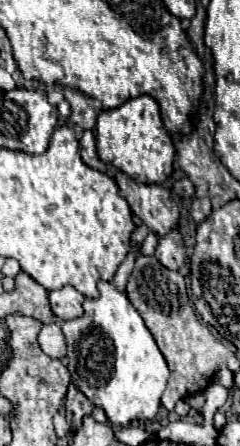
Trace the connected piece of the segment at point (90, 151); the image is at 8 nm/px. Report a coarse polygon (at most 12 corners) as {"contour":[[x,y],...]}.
{"contour":[[90,130],[80,138],[80,156],[90,168],[106,172]]}

